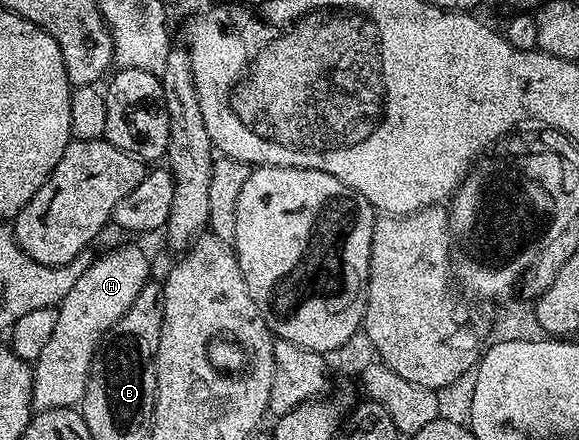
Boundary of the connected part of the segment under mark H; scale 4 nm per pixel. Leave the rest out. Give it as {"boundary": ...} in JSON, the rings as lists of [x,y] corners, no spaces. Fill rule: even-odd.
{"boundary":[[[120,245],[93,260],[92,265],[74,283],[74,288],[58,306],[58,323],[50,343],[32,365],[32,407],[41,409],[71,409],[84,400],[88,372],[105,335],[130,311],[138,291],[150,280],[148,257],[136,245]]]}

